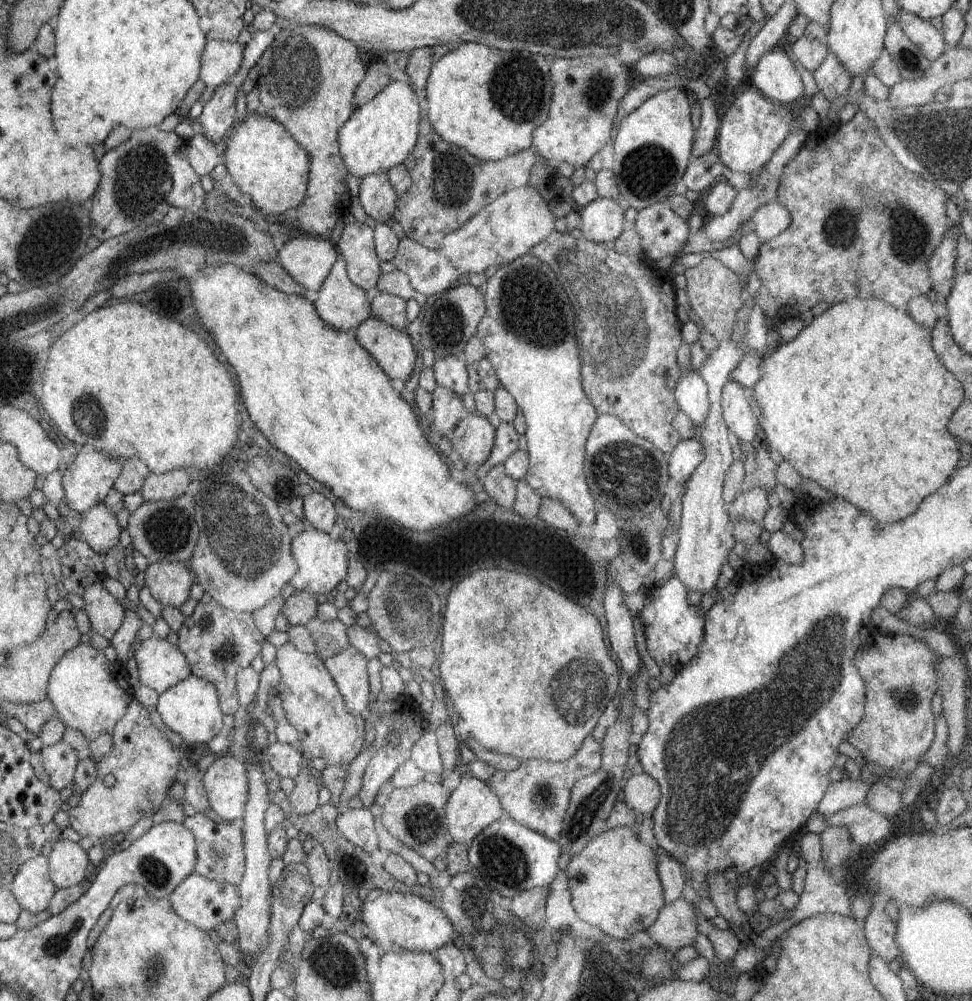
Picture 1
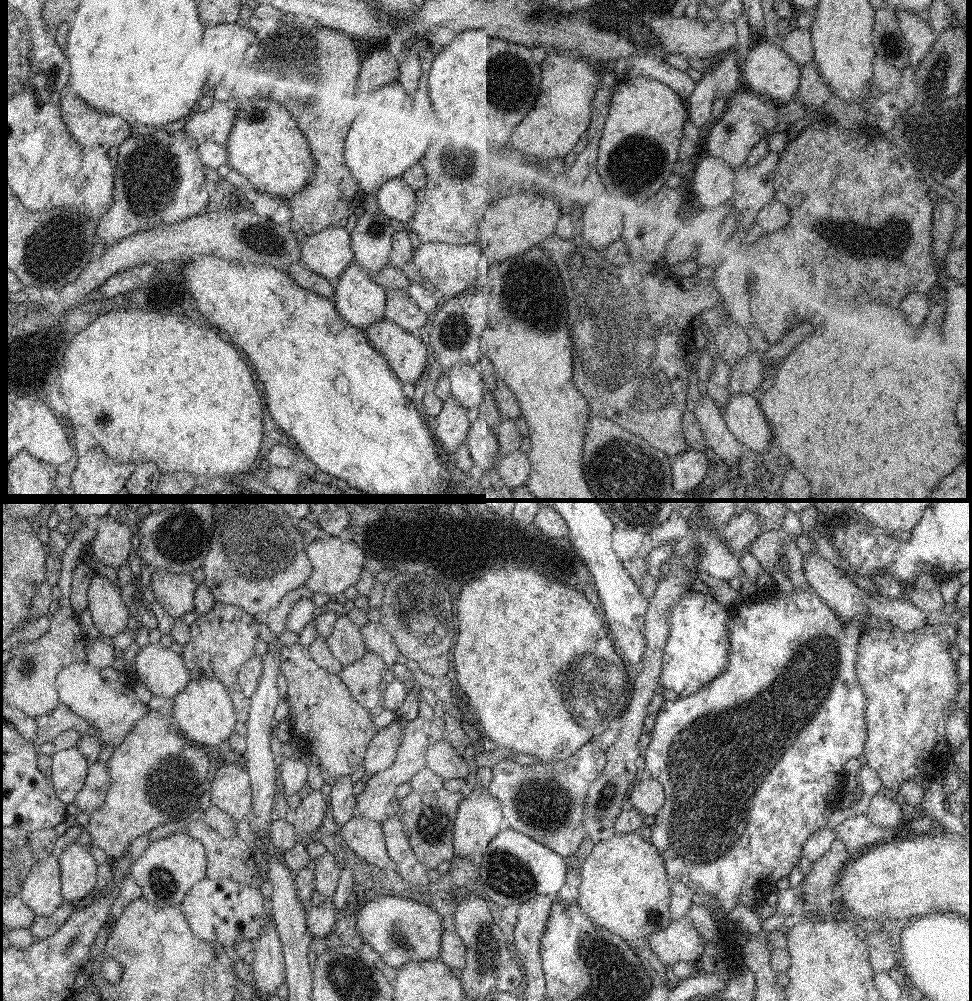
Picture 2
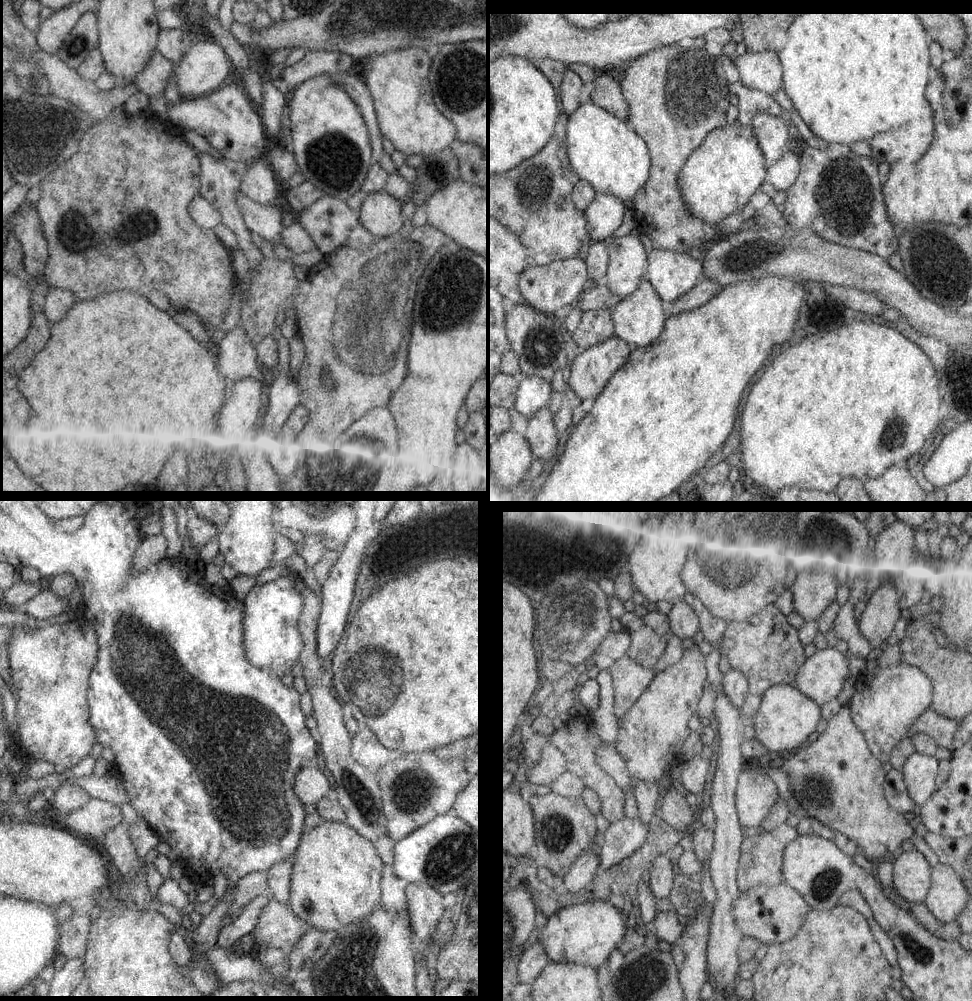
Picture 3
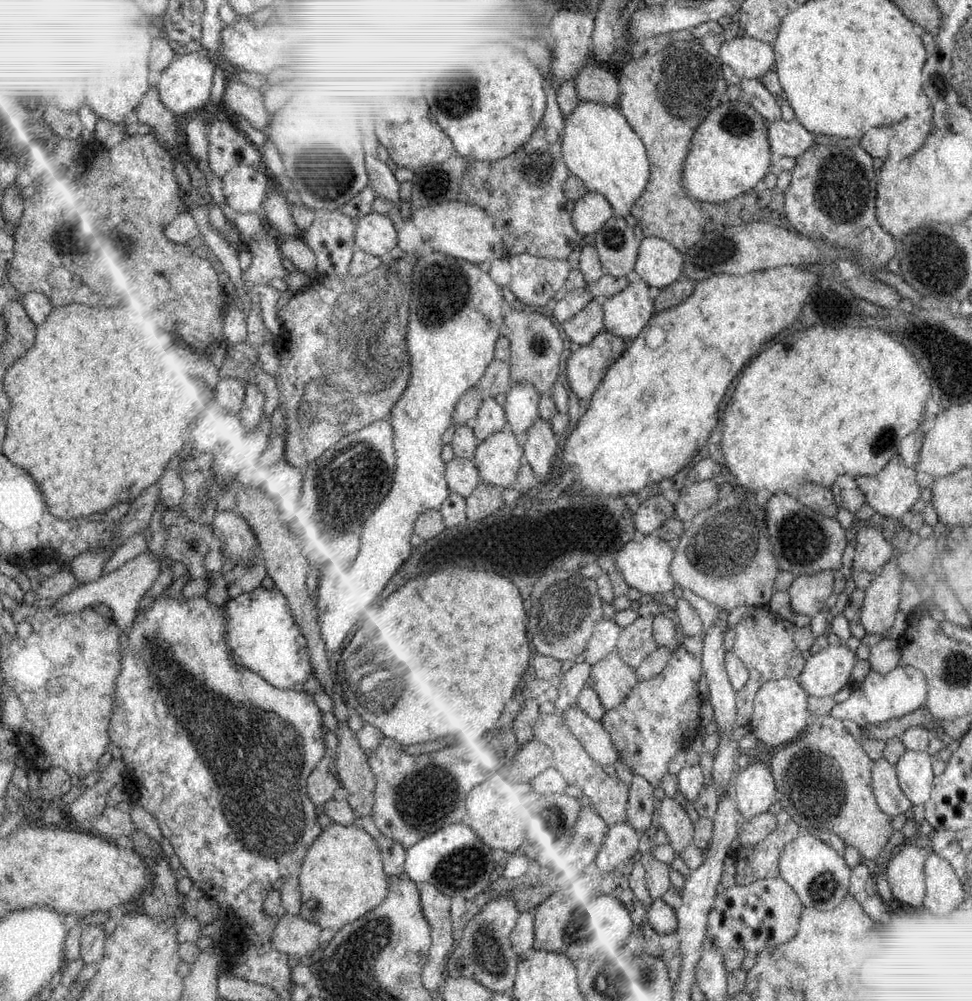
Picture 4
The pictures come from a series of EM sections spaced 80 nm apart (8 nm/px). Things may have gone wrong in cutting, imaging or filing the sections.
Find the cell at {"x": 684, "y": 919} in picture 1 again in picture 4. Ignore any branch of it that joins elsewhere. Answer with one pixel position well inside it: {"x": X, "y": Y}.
{"x": 292, "y": 935}

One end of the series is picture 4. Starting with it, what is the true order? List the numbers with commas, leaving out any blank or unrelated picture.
4, 2, 3, 1

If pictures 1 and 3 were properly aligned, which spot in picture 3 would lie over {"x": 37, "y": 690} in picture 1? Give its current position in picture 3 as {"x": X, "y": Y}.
{"x": 942, "y": 700}

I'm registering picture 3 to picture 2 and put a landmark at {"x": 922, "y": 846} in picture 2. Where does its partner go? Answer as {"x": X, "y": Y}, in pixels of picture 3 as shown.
{"x": 35, "y": 835}

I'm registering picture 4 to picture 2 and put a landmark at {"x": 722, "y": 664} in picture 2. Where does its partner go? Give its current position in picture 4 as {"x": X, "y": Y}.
{"x": 248, "y": 654}

